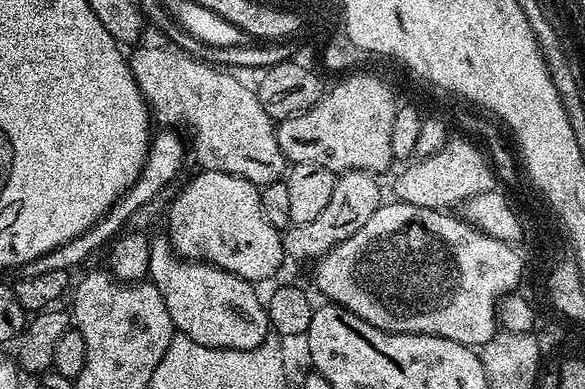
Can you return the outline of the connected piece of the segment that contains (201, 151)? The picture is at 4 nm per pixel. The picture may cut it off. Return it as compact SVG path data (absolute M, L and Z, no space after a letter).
M141 46L128 58L138 91L145 98L153 121L159 127L174 128L178 126L177 122L187 122L190 125L190 134L194 137L192 158L199 162L202 170L219 170L225 174L240 176L259 188L279 181L287 173L288 163L284 152L280 152L276 122L260 104L258 91L253 85L245 86L240 79L225 74L225 69L215 68L202 58L201 62L182 50L173 50L170 46Z

